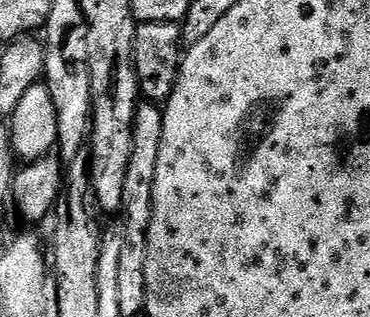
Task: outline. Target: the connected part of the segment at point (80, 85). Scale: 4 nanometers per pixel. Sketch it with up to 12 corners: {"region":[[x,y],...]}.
{"region":[[70,27],[45,28],[42,78],[57,113],[57,155],[75,159],[93,110],[86,66],[67,60]]}

